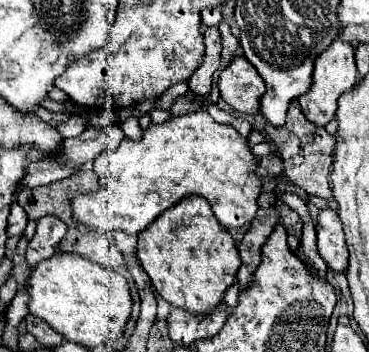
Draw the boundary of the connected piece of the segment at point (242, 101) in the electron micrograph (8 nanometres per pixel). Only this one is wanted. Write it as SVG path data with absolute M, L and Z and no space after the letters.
M236 56L220 72L218 88L222 100L240 114L256 114L260 108L260 98L266 90L260 74L244 56Z

